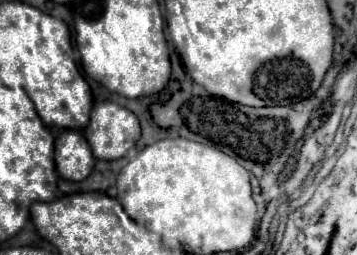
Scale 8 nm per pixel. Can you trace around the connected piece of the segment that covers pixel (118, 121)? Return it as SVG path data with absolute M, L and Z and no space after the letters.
M95 103L85 137L97 159L121 159L141 137L139 119L117 103Z

